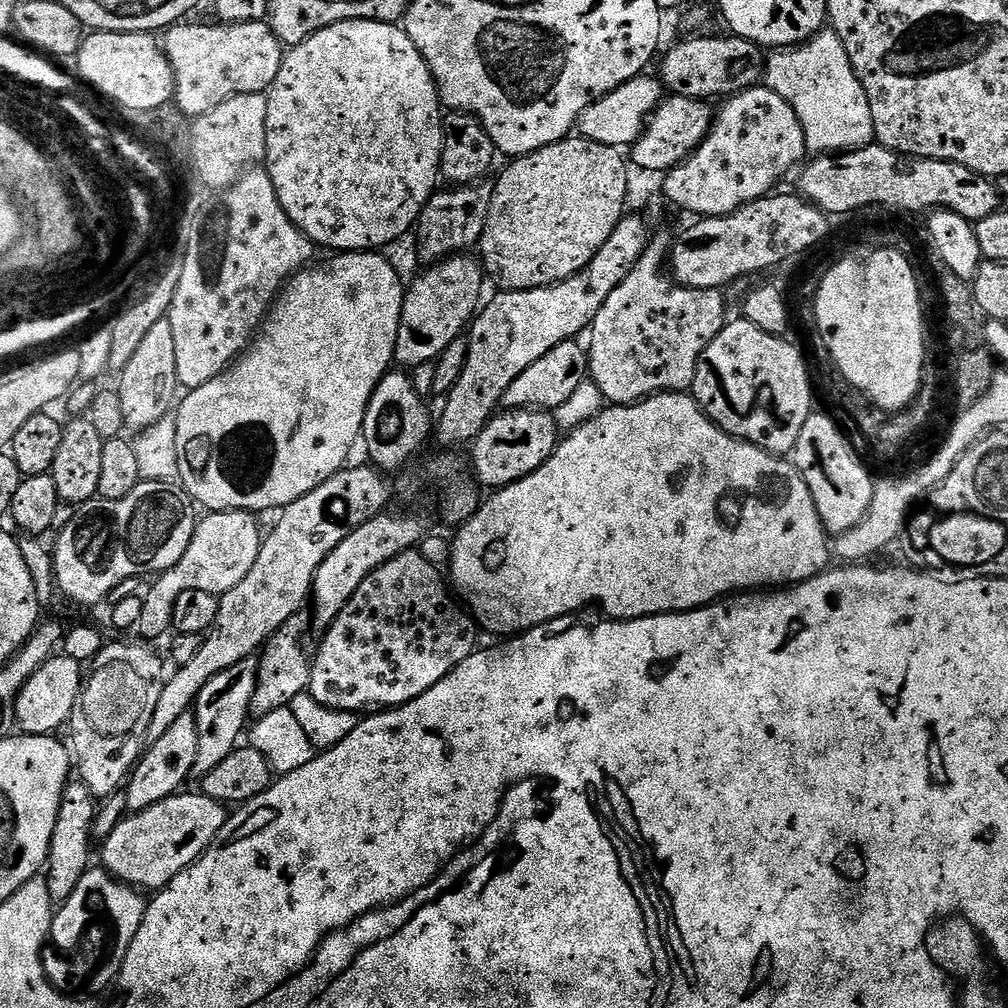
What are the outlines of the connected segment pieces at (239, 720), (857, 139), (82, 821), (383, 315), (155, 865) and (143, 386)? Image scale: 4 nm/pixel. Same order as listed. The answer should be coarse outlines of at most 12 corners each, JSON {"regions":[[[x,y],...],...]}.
{"regions":[[[258,664],[222,670],[196,696],[201,778],[241,743]],[[835,32],[773,51],[767,87],[809,153],[867,148],[868,99]],[[80,780],[60,799],[46,865],[68,900],[91,867],[96,800]],[[379,251],[285,283],[174,415],[183,489],[279,510],[349,463],[406,295]],[[203,794],[125,815],[102,840],[121,884],[165,888],[230,815]],[[149,329],[116,391],[125,421],[169,413],[173,330]]]}

